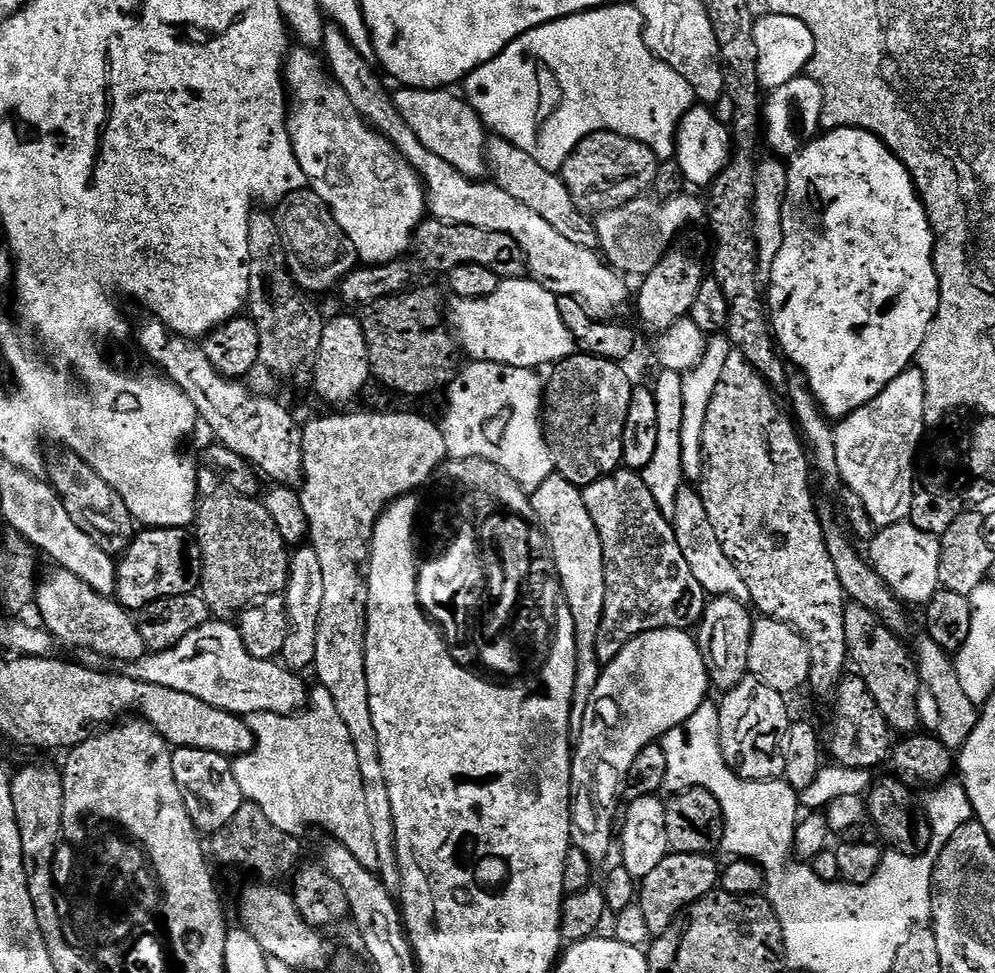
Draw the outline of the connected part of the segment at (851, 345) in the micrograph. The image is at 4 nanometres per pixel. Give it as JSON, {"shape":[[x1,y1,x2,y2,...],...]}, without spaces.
{"shape":[[834,128,820,135,824,136,810,141,808,145,804,144,788,164,788,192,784,196,782,218,784,237,782,250,778,250,778,258,774,258,774,266,766,276,766,311,772,335,787,363,806,377,807,387,816,395,816,401,823,408,824,415,833,422,840,422,851,412,869,407,872,400,878,398,890,386,890,382,894,382,894,378,913,367,918,350,926,338,926,330,930,330,936,317,940,283,932,261,932,227,907,166,877,136,861,128]]}

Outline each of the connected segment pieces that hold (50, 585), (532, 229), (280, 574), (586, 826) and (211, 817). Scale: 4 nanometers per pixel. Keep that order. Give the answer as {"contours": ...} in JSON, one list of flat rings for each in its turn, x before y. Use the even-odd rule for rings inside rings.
{"contours":[[[63,570,52,571,56,572,50,573,48,581,45,584,43,581,36,589,34,608,40,611,39,623,47,628,57,645,81,648,108,660,121,660,125,666,135,664,146,655,140,625,133,613,115,599,90,590,82,578]],[[335,26,325,27,322,56,333,79,346,90,350,102,354,102,354,110,358,110,365,122,382,133,400,151,400,155,408,159,409,166,426,181,428,207,435,219,446,224,478,226,478,230,510,234,512,244,522,246,522,254,526,254,531,279,553,292,556,297,574,298,596,320,611,321,619,317,616,315,627,304,629,307,630,292,628,296,628,288,624,285,625,277,605,263,596,248,570,242,570,238,550,226,546,218,534,214,530,206,522,206,518,198,506,194,506,190,502,190,494,182,472,180,469,176,463,176,461,172,454,170,454,166,450,166,450,162,442,162,438,154,426,150,426,146,418,142,414,130,410,130,408,123,402,118,393,93,384,89,384,84,380,81,381,73,374,67,373,61,353,46,342,29]],[[217,487,215,492,199,501,194,539,200,546,204,563,198,592,215,619,235,621,244,609,288,591,292,565,290,545,282,538,274,518,270,518,259,499,251,500,234,494,229,488]],[[658,629,654,632,644,633,642,636,635,637,632,641,629,642,628,645,622,649,621,654,616,657,616,659,609,664,603,665,602,673,600,677,596,680,596,685,593,688,590,688,588,692,588,705,586,706,586,714,582,718,582,726,578,730,578,735,574,740,574,751,572,754,572,842,575,847,580,848,582,854,587,856,588,859,592,862,597,862,597,860,604,860,608,856,608,851,613,851,614,848,614,833,612,830,612,823,614,822,614,812,615,808,618,805,618,801,620,792,622,796,622,789,625,787,626,781,628,779,628,771,630,770,630,766,634,766,634,758,638,758,638,754,642,754,642,750,646,746,650,746,651,744,657,743,661,738,667,737,668,733,672,732,675,728,683,728,687,725,688,721,692,719,693,716,696,715,697,712,701,711,705,707,704,699,707,698,708,692,710,693,710,681,708,678,708,667,706,666,706,662,704,661,704,656,700,653,700,645,698,643,697,637,693,635,691,631,684,631,682,629]],[[178,748,173,751,172,761,174,778,182,790,186,810,196,823,197,829,204,834,221,832,230,822,230,818,234,818,234,814,238,814,238,810,246,802,238,786,238,778,234,778,232,760,210,750]]]}

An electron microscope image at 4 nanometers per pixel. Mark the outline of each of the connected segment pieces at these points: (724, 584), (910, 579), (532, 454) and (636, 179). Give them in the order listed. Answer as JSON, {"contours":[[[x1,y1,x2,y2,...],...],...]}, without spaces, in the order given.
{"contours":[[[681,486,678,490,674,514,670,519,676,541,683,557,686,558,687,565,690,566,691,573,698,578,699,585,705,589,709,597,725,596,751,605,750,590,746,590,746,582,742,582,734,562,726,558,726,550,722,550,718,542,718,534,714,534,714,526,710,526,710,514,706,514,703,498,695,487,688,487,692,486]],[[911,522,896,525,895,528,881,528,870,541,866,556,870,561,872,569,886,582,886,586,905,605,920,604,927,606,934,598,934,594,940,591,940,579,938,578,938,562,940,561,940,540,918,530]],[[489,360,468,362,465,368,463,365,446,389,448,409,444,412,442,427,448,456,453,460,486,458,486,462,502,466,502,470,506,470,506,474,510,474,510,478,514,478,514,482,518,482,529,493,538,490,546,478,554,475,542,423,544,384,540,375,539,371,530,368,495,364]],[[595,132,566,158,562,179,583,212,599,214,637,200,652,188,658,161,642,142,613,132]]]}

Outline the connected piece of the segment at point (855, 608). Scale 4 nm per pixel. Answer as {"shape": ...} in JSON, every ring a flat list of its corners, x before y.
{"shape":[[849,603,845,607,844,629,851,667,860,671,860,680,864,683,863,691,868,692,870,698,874,698,889,728,896,734,919,733,922,728,919,718,919,694,922,685,909,645,907,648,901,637,895,636,877,616,861,604]]}

